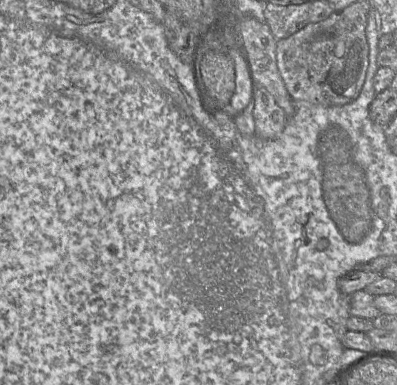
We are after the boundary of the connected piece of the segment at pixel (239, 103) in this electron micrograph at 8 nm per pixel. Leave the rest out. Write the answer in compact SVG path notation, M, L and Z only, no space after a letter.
M240 40L240 46L234 47L234 49L230 49L228 51L228 54L234 60L236 87L235 87L234 94L231 97L231 100L221 111L226 112L229 116L234 118L235 116L237 116L239 113L241 113L247 107L247 105L249 104L249 102L253 98L254 84L253 84L253 80L251 77L248 62L246 60L246 57L243 53L242 48L241 48L241 40Z

